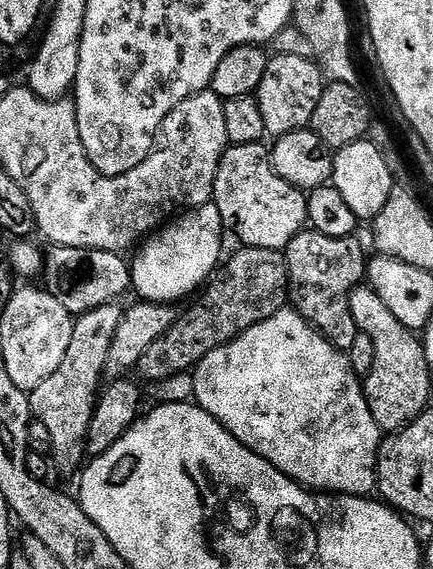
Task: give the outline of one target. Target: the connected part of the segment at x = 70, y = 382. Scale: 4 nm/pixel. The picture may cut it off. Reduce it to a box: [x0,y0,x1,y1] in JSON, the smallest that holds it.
[28,302,123,476]

